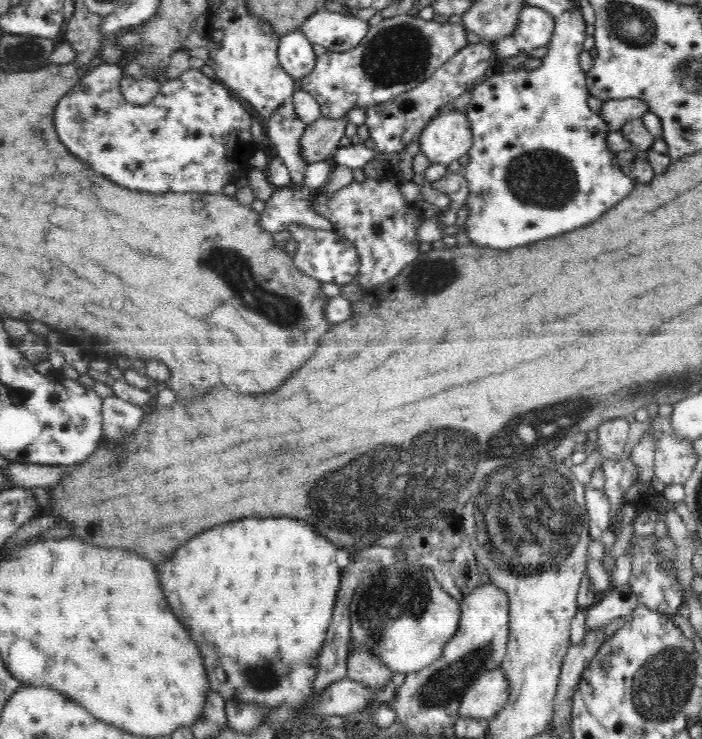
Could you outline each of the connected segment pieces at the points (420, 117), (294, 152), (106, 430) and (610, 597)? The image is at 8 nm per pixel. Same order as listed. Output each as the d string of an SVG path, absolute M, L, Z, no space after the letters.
M485 41L468 43L440 66L431 78L424 79L412 91L404 92L404 95L399 95L392 103L366 108L365 123L369 137L378 146L376 150L382 150L382 153L402 152L408 144L418 141L422 128L432 118L436 119L444 106L452 104L477 78L482 78L488 72L492 52L492 45Z
M293 99L284 101L284 104L277 108L263 125L274 145L274 151L289 170L291 184L298 184L301 188L308 162L304 162L301 155L299 140L307 124L298 118Z
M116 395L106 397L102 404L103 436L120 436L120 432L132 432L140 424L144 412L140 405L132 404Z
M628 584L610 588L599 596L597 602L585 611L585 630L598 630L610 624L612 620L623 620L639 603Z

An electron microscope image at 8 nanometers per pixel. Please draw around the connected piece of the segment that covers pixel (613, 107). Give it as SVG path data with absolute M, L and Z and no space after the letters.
M614 99L603 102L601 118L608 124L610 131L620 131L622 126L630 120L641 118L649 111L647 104L641 99Z

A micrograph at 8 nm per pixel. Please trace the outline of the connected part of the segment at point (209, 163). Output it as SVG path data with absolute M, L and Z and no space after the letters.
M97 60L93 63L93 67L80 78L76 86L72 86L69 91L60 98L53 113L53 126L57 132L61 144L67 148L77 159L85 162L89 168L98 174L108 178L110 182L118 184L128 190L136 190L136 192L150 192L150 194L167 194L175 192L175 194L187 194L188 192L203 192L203 194L216 194L220 192L224 186L234 184L236 176L240 178L242 172L250 170L250 158L252 154L258 150L258 146L252 142L252 134L250 134L250 126L252 126L252 118L254 115L246 112L242 108L242 102L238 102L236 98L230 96L230 89L214 78L204 75L201 69L188 69L183 72L180 77L175 79L167 79L161 82L160 92L145 105L135 105L126 102L120 90L121 67L118 64Z

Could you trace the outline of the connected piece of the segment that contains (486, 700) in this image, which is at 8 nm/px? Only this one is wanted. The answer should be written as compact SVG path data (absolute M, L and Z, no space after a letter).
M500 667L484 673L465 691L460 718L494 719L508 702L508 678Z

